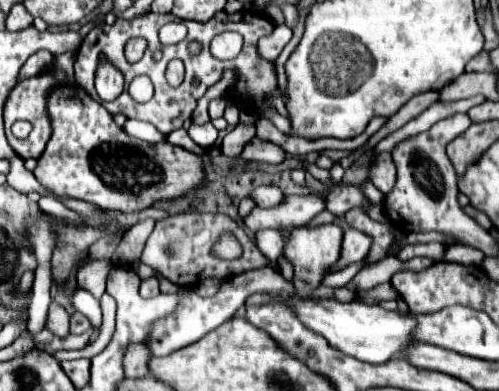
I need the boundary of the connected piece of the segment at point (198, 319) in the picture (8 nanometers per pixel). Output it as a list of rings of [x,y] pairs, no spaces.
[[[266,266],[266,268],[258,268],[258,270],[250,270],[250,272],[234,276],[230,282],[224,282],[220,286],[218,294],[212,298],[202,298],[194,290],[190,290],[180,296],[180,302],[170,316],[160,318],[152,324],[152,328],[146,336],[146,342],[144,342],[150,350],[150,356],[166,356],[182,346],[188,346],[188,344],[200,340],[204,334],[218,328],[222,322],[230,320],[238,312],[238,308],[244,306],[248,294],[256,294],[256,292],[270,292],[270,294],[286,292],[292,296],[292,294],[296,294],[296,288],[294,288],[292,280],[284,280],[282,274],[278,274]]]

